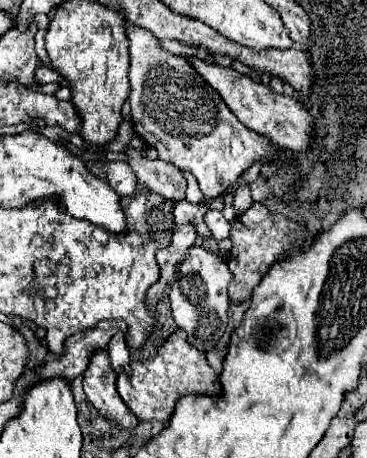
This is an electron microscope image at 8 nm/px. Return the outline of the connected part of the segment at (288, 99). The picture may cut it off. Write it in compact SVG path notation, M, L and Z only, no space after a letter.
M189 57L187 59L193 69L223 97L223 101L227 103L227 107L237 115L237 119L241 119L249 129L253 129L255 133L275 139L277 145L281 145L283 149L291 149L291 151L303 151L309 147L311 141L311 131L313 131L313 117L307 113L307 109L295 101L291 95L279 95L275 93L269 85L263 85L261 81L255 81L249 75L243 75L239 71L235 71L233 67L221 67L221 65L213 65L207 63L199 57Z

